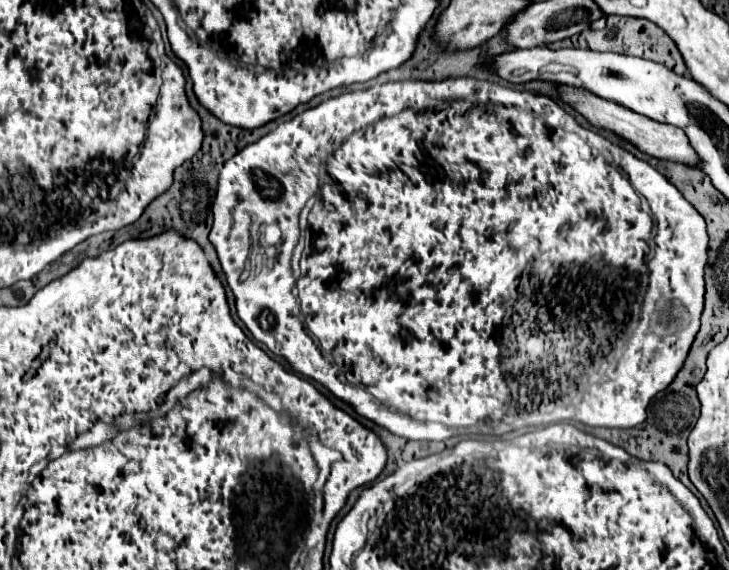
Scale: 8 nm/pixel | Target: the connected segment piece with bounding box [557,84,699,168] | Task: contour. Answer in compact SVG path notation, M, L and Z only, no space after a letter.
M559 84L557 94L559 94L561 102L571 106L575 112L579 112L587 120L587 124L591 128L613 132L615 136L631 142L641 152L645 152L645 154L649 154L653 158L671 160L671 162L683 162L683 164L687 164L691 168L699 168L699 158L695 158L695 150L691 150L691 146L687 144L687 136L683 134L683 130L679 130L675 126L659 124L659 122L655 122L651 118L641 118L639 114L627 110L625 106L619 106L617 102L607 102L607 98L599 98L597 94L591 94L589 90L579 90L577 86Z

